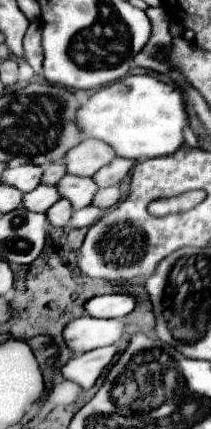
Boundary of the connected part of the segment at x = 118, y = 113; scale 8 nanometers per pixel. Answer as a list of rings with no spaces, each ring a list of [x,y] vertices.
[[[126,76],[104,86],[76,114],[76,126],[84,138],[102,140],[114,148],[116,156],[136,162],[176,152],[184,144],[182,130],[186,124],[182,92],[174,84],[164,84],[152,76]]]

